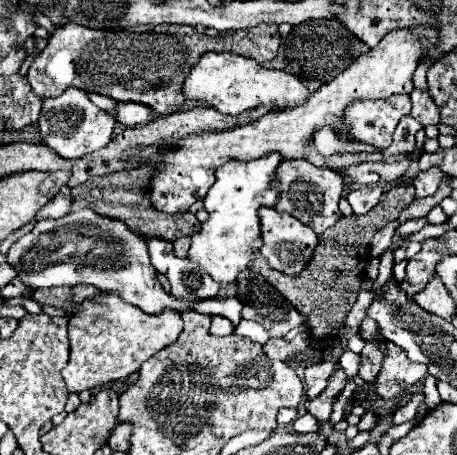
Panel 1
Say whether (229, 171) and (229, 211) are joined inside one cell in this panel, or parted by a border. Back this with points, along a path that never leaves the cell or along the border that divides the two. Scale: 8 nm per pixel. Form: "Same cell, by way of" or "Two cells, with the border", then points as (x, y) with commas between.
Same cell, by way of (229, 191)

